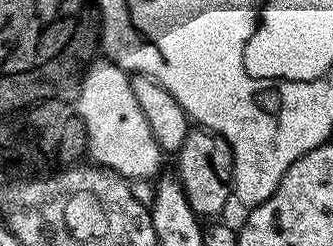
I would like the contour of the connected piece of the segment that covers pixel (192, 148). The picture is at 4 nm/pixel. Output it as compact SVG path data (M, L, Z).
M204 128L190 129L187 140L183 140L183 148L175 155L177 161L176 177L181 179L181 187L187 196L187 204L202 219L213 220L225 205L231 202L233 189L233 149L227 140L212 130Z

